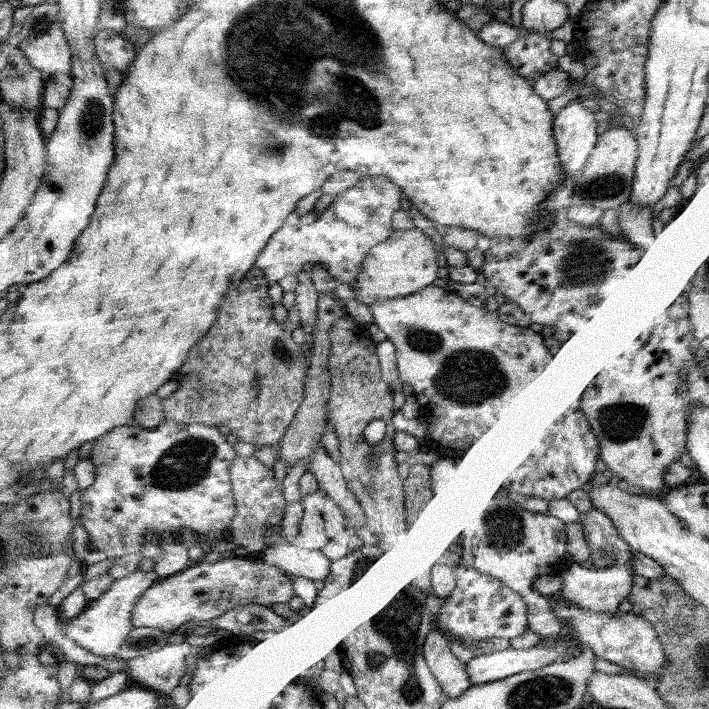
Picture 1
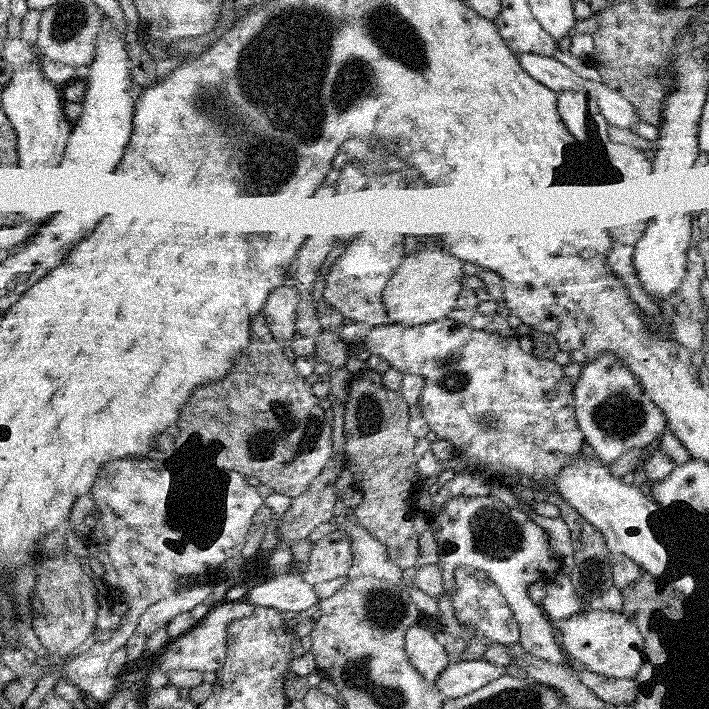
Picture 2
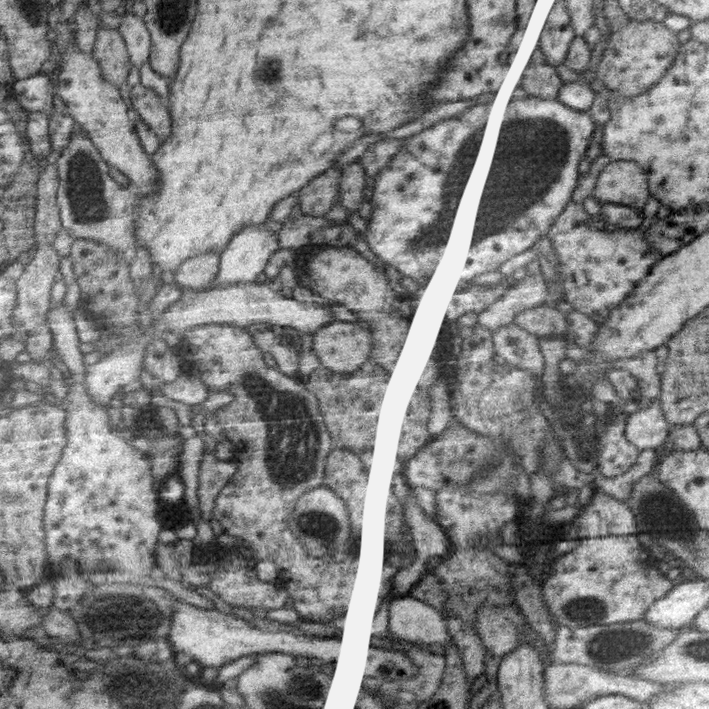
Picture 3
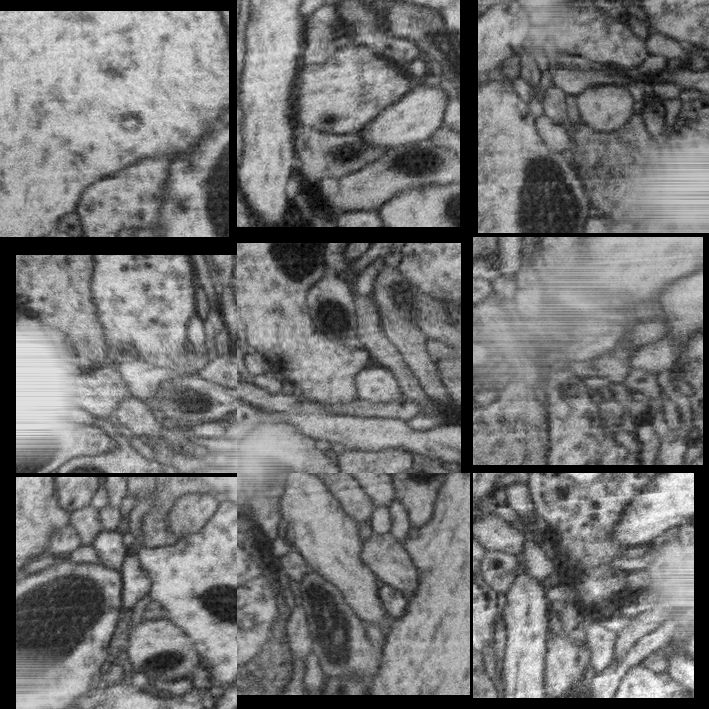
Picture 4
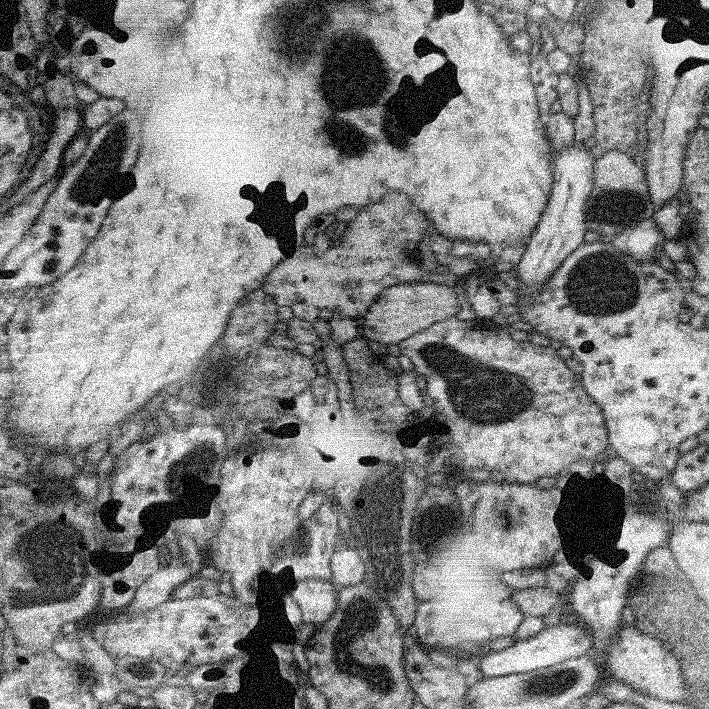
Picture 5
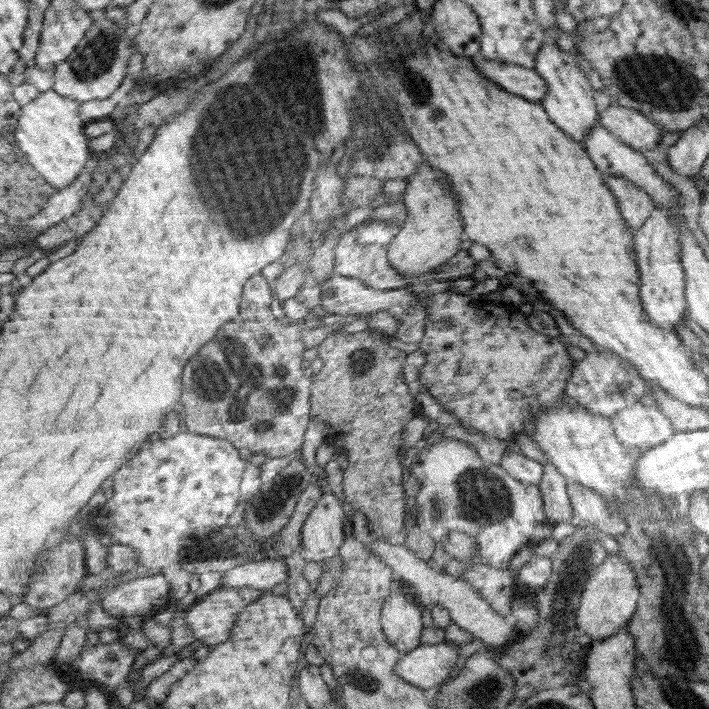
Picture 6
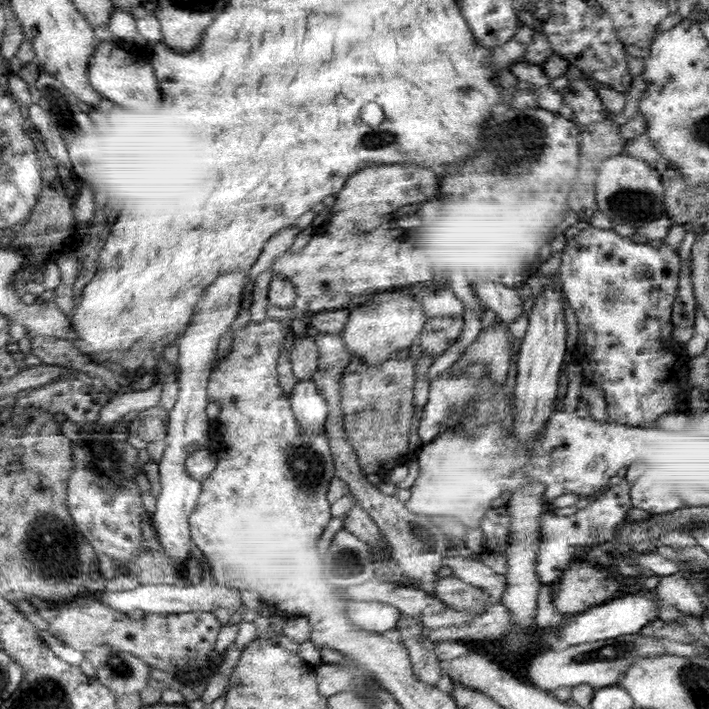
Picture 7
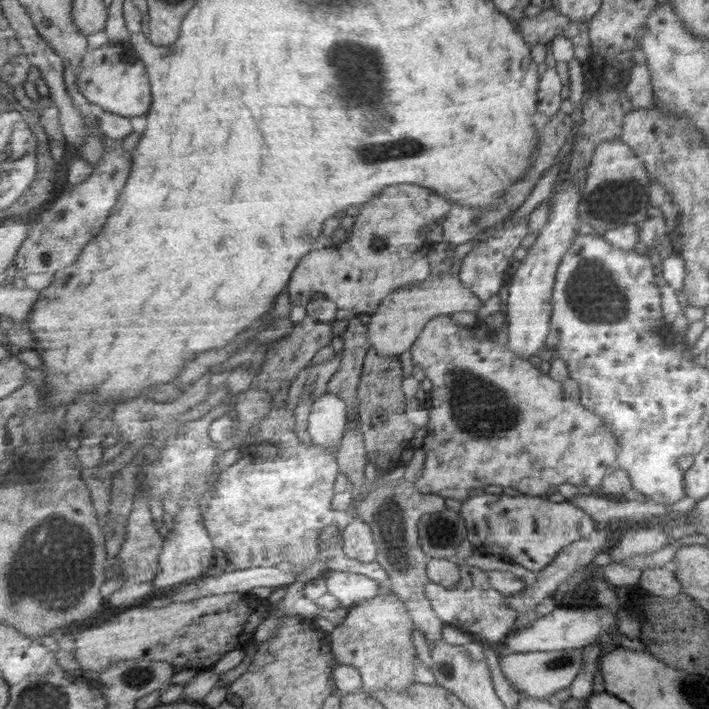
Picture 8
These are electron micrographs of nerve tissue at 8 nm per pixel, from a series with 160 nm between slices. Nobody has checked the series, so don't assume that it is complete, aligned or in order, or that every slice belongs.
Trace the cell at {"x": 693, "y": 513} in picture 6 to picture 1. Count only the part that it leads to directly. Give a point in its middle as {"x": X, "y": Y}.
{"x": 695, "y": 504}

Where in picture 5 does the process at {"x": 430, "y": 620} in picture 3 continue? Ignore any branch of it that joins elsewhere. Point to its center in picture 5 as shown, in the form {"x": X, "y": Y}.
{"x": 319, "y": 601}

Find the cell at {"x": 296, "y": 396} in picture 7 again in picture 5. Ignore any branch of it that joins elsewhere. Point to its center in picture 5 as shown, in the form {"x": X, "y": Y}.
{"x": 319, "y": 405}

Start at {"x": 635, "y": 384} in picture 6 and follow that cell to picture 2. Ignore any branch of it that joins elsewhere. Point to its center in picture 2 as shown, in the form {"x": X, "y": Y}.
{"x": 612, "y": 411}

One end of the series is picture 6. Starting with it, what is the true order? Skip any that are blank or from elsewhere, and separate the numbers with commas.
6, 2, 1, 5, 8, 7, 4, 3

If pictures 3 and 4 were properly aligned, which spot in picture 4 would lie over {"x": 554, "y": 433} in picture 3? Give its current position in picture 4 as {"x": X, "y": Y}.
{"x": 528, "y": 658}

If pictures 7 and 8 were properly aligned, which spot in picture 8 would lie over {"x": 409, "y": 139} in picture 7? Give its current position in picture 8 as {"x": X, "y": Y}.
{"x": 434, "y": 154}

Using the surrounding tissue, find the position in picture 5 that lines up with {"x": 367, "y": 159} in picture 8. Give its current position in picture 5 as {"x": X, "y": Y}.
{"x": 355, "y": 153}

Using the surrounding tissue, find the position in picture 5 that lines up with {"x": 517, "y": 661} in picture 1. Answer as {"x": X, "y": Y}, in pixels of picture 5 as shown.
{"x": 502, "y": 662}

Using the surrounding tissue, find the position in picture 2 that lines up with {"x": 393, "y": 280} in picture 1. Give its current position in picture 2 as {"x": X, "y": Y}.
{"x": 410, "y": 321}

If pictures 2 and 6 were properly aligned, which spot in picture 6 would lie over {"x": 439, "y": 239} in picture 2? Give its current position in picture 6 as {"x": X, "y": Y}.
{"x": 438, "y": 211}

